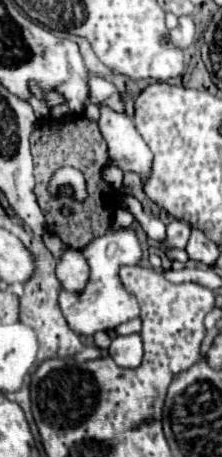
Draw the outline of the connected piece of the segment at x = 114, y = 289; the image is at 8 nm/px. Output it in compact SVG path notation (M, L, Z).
M132 227L118 229L106 233L106 237L98 237L90 243L90 247L82 249L82 255L86 257L90 265L90 281L84 291L80 293L70 293L70 291L60 291L58 303L60 309L70 325L78 335L94 335L98 331L108 331L116 329L118 325L136 319L140 315L138 301L132 293L126 291L126 287L120 283L118 271L122 265L140 265L142 261L142 243Z

